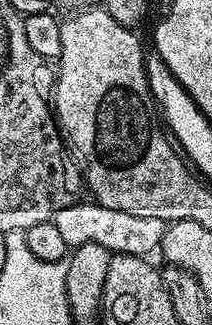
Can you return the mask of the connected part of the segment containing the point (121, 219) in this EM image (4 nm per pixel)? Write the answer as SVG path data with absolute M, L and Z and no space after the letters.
M78 200L63 207L51 219L68 247L76 247L83 243L99 243L99 247L107 247L114 255L122 253L143 258L148 258L153 255L149 253L156 254L160 250L161 240L167 228L167 223L163 219L151 219L151 215L127 215L127 211L115 211L111 207L97 204L96 200L88 200Z

